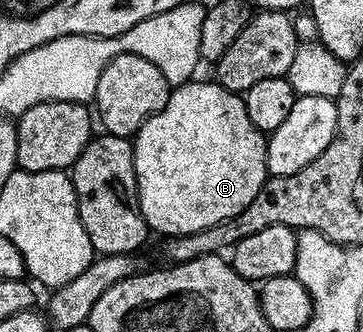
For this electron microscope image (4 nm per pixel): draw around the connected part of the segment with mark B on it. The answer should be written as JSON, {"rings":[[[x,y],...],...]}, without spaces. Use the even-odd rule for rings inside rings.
{"rings":[[[192,79],[184,85],[176,85],[171,90],[169,99],[161,111],[157,111],[146,123],[139,128],[139,132],[133,138],[135,147],[135,182],[139,188],[139,209],[147,221],[148,230],[159,232],[159,235],[176,237],[177,235],[189,235],[193,231],[205,231],[205,227],[213,227],[213,223],[221,223],[233,215],[240,213],[249,203],[253,203],[253,195],[261,191],[261,187],[269,176],[267,172],[267,137],[255,126],[253,119],[249,119],[246,100],[240,94],[221,87],[214,79],[199,81]]]}

